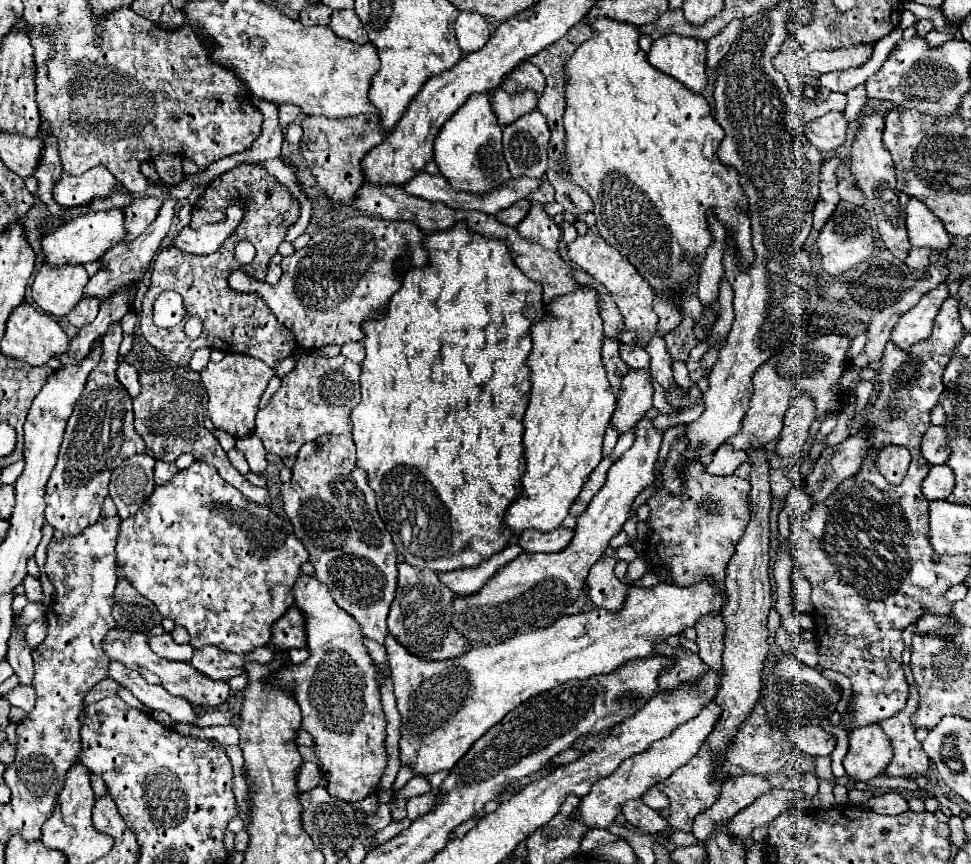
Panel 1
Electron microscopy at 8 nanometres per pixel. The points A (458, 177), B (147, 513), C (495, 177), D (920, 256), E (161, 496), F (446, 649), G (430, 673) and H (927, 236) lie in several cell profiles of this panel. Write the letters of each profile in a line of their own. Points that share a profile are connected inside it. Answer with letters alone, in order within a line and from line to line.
A C
B E
D
F
G
H

